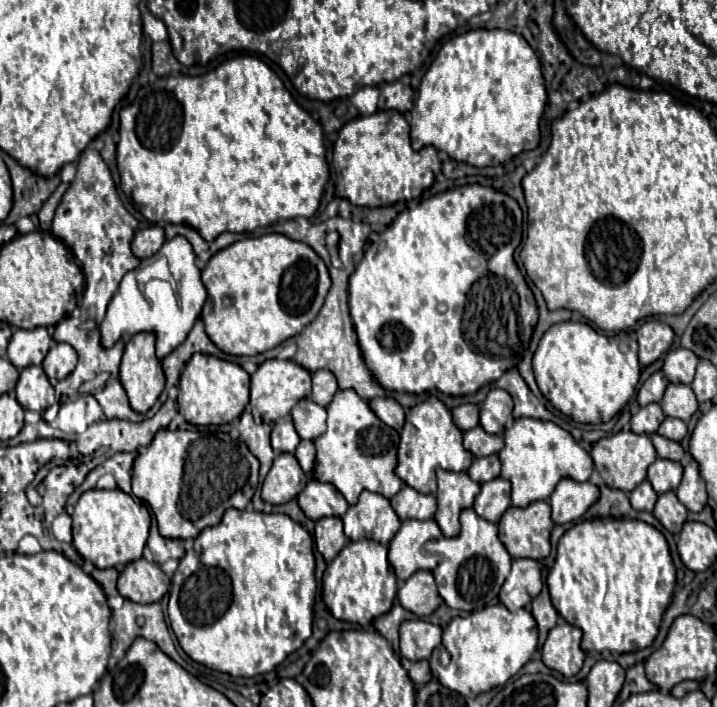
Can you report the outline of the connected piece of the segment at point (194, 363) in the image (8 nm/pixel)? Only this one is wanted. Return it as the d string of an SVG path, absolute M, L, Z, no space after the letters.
M195 353L181 373L179 383L179 413L191 425L223 425L231 423L243 413L249 403L249 373L229 361L217 359L213 355Z

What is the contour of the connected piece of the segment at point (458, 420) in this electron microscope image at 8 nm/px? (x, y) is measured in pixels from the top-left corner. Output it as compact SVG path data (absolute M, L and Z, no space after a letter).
M471 403L459 405L459 407L455 407L451 413L453 413L455 425L457 425L461 431L469 431L469 429L473 429L473 427L479 425L479 407L477 407L477 405L471 405Z

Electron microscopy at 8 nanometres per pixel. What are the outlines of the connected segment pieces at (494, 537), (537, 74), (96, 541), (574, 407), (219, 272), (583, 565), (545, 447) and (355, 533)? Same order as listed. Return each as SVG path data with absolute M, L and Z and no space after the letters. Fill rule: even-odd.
M473 509L461 513L461 533L457 537L441 537L427 543L427 551L433 551L441 557L439 565L433 569L439 595L443 601L461 611L475 611L489 605L497 605L499 589L509 575L511 555L501 545L498 526L481 519Z
M505 29L467 31L443 43L421 81L419 97L411 109L411 143L415 151L431 145L437 151L445 151L451 159L473 167L501 165L523 151L537 149L541 139L539 119L545 103L547 91L539 57L521 35Z
M91 489L79 497L73 509L73 547L85 559L97 565L97 569L109 569L115 565L127 565L141 559L149 527L151 515L143 503L135 503L121 489L101 491Z
M565 321L553 325L541 339L533 371L543 397L577 423L597 425L611 421L631 399L639 381L637 341L627 333L603 335L587 323Z
M277 233L243 239L229 245L227 249L219 251L209 259L201 277L209 293L201 313L205 331L209 339L229 355L259 355L281 345L289 337L295 337L305 325L309 325L317 317L323 299L331 287L329 271L321 257L309 245ZM223 297L231 297L233 303L225 305Z
M597 519L583 521L563 533L557 545L557 559L547 575L547 587L557 613L573 627L583 631L583 651L629 653L645 649L659 633L659 623L671 603L675 589L675 567L665 537L651 525L635 519Z
M513 419L505 431L505 447L499 451L501 477L511 483L511 501L515 507L525 507L533 501L547 499L561 477L587 481L593 473L589 453L561 427L539 419Z
M363 491L359 503L351 505L341 519L349 541L373 539L381 545L389 545L401 527L401 521L393 511L389 499L371 491Z

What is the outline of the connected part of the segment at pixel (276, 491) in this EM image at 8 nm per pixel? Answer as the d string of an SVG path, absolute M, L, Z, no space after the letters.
M279 453L273 469L267 473L261 489L261 499L271 505L281 505L295 499L307 483L307 475L299 467L295 455Z

